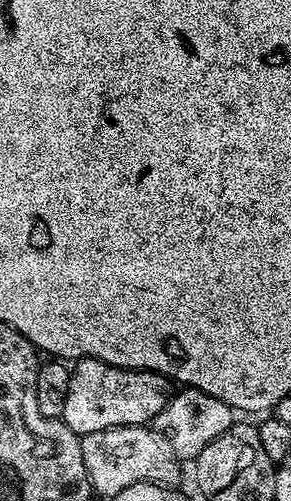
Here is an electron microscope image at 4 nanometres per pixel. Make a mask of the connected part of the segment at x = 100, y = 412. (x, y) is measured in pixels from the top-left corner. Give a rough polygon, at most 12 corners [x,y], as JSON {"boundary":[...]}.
{"boundary":[[81,358],[62,421],[78,436],[155,423],[169,379]]}

